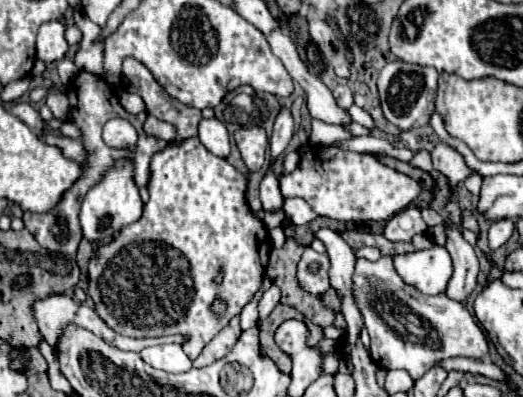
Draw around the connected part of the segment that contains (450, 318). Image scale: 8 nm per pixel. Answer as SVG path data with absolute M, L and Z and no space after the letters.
M381 256L377 262L359 258L353 284L355 300L371 338L371 360L379 368L407 370L417 380L439 360L455 356L483 360L489 356L489 342L467 308L461 302L449 300L445 294L425 296L407 286L395 274L391 256Z

